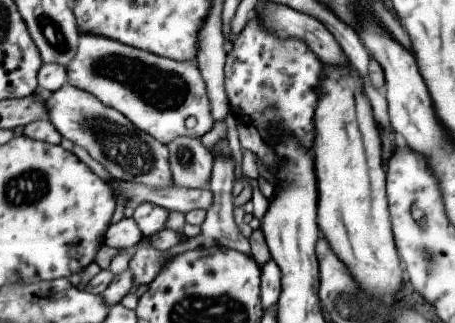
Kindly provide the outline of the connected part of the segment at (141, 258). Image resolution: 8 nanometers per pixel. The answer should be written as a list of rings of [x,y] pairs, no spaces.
[[[142,236],[142,239],[134,246],[132,258],[128,260],[128,273],[132,277],[132,285],[136,287],[146,286],[162,269],[162,265],[168,261],[166,253],[154,249],[150,245],[148,237]]]

